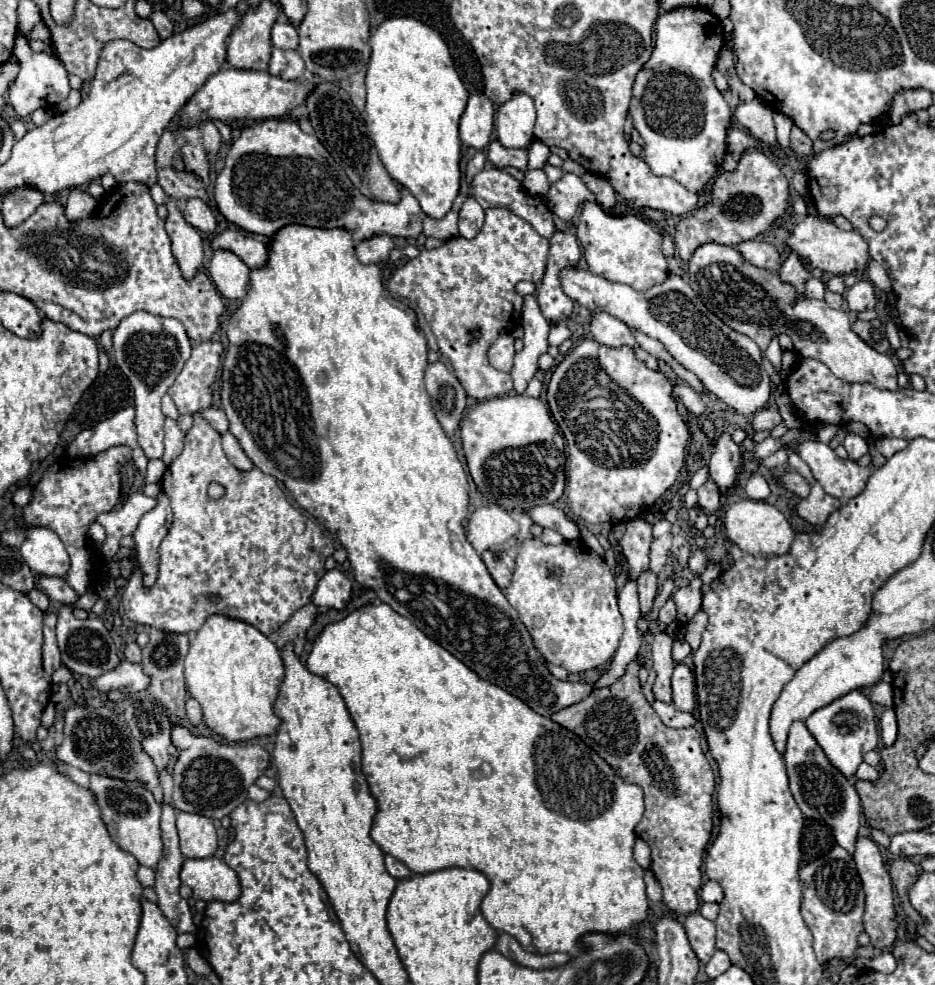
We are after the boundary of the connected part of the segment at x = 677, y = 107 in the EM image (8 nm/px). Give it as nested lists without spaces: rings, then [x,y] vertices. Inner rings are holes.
[[[686,6],[666,12],[656,20],[654,52],[634,82],[630,116],[634,120],[634,128],[644,140],[644,162],[656,176],[674,178],[690,192],[702,190],[716,176],[716,170],[726,154],[726,134],[730,128],[732,112],[710,76],[722,44],[724,40],[718,34],[718,20],[704,8]]]

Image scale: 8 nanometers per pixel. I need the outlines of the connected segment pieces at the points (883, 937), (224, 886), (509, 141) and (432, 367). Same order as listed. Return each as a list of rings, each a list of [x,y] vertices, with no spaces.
[[[858,838],[854,848],[854,862],[858,868],[858,874],[862,878],[862,886],[866,892],[866,912],[864,912],[864,930],[870,936],[870,944],[878,950],[890,948],[896,940],[896,922],[894,922],[894,896],[892,896],[892,882],[888,876],[888,870],[882,862],[880,850],[874,840],[870,838]]]
[[[222,858],[186,860],[180,872],[182,884],[190,886],[196,900],[232,902],[240,898],[240,880]]]
[[[526,94],[512,96],[504,106],[498,108],[496,134],[504,148],[528,148],[534,140],[536,110],[534,102]]]
[[[442,362],[428,364],[424,380],[438,422],[448,436],[454,436],[466,408],[466,392],[460,380]]]

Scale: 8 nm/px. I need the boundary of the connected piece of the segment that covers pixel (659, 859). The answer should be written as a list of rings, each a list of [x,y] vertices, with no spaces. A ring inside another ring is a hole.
[[[638,660],[630,662],[626,668],[626,674],[614,682],[608,688],[594,690],[588,698],[582,702],[568,706],[556,714],[552,714],[552,720],[560,726],[572,730],[578,734],[592,750],[596,750],[614,770],[616,774],[626,780],[640,784],[644,790],[646,800],[646,812],[640,820],[640,826],[636,826],[638,838],[646,840],[652,850],[652,872],[656,880],[662,886],[662,902],[672,910],[680,914],[694,912],[700,904],[698,900],[698,886],[702,882],[702,856],[704,848],[708,844],[710,832],[712,832],[712,794],[714,794],[714,772],[710,768],[710,762],[700,746],[700,736],[694,728],[668,728],[662,724],[654,708],[648,704],[648,700],[642,694],[638,672],[642,664]]]

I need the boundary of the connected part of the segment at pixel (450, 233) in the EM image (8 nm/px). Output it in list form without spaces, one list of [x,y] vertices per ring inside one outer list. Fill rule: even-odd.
[[[448,212],[444,218],[434,220],[430,216],[424,218],[424,236],[434,236],[440,240],[450,240],[458,236],[458,214]]]

